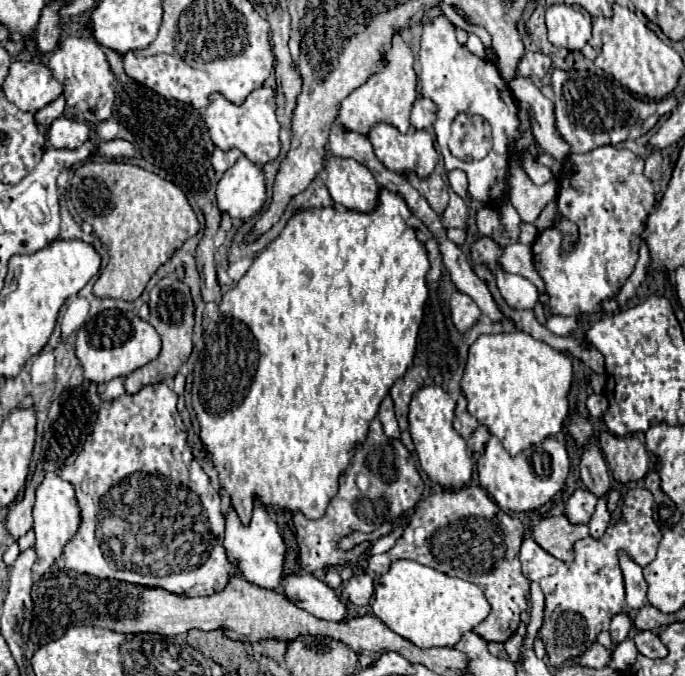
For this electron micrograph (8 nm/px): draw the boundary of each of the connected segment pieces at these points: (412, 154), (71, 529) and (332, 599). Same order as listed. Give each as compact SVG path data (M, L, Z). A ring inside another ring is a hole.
M378 123L370 135L368 135L372 147L374 147L374 153L376 157L394 173L398 175L406 175L408 171L410 173L416 173L420 179L422 177L428 177L434 167L438 165L438 155L436 155L436 149L434 149L434 139L428 131L418 131L418 129L410 129L406 135L400 135L392 125L386 125L386 123Z
M46 473L42 485L36 491L36 505L34 505L34 531L36 531L36 553L38 561L34 565L34 573L44 575L62 555L64 545L76 535L80 527L80 505L74 495L74 487L60 479L56 473Z
M290 575L282 581L282 587L298 607L306 609L308 613L326 619L326 621L346 621L350 617L350 609L346 603L330 589L326 583L316 579L314 575Z

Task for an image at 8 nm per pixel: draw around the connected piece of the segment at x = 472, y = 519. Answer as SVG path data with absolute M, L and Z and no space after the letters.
M462 487L462 489L452 489L452 491L444 489L442 493L428 495L414 507L414 513L412 513L410 523L406 525L402 537L396 541L396 545L390 551L370 557L368 569L376 575L382 575L390 569L390 565L396 559L410 559L410 561L418 561L426 567L432 567L436 571L442 571L450 577L460 577L460 579L466 579L466 581L478 585L484 591L486 599L490 601L492 611L490 611L488 619L484 619L484 623L480 623L474 631L486 641L504 643L516 631L516 627L520 623L520 613L528 609L530 581L522 575L520 561L518 561L518 551L520 551L522 539L524 539L522 519L514 515L508 521L508 515L490 499L490 495L482 487Z

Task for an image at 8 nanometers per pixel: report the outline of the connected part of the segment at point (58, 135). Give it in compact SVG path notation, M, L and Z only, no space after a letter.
M58 117L48 129L48 141L56 149L78 149L84 141L88 141L90 127L82 121Z

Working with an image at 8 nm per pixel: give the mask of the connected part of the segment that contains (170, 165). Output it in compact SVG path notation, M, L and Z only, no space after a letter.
M104 47L104 53L106 53L110 69L118 81L116 103L114 103L114 121L120 125L118 137L134 143L134 147L140 151L140 155L148 163L152 163L156 169L160 169L164 179L178 185L204 213L206 229L204 229L204 237L196 249L196 261L198 261L198 271L200 271L200 279L202 279L202 297L206 303L220 301L222 293L220 293L220 285L216 281L216 259L214 259L214 235L220 225L220 211L216 207L216 193L214 193L218 181L214 177L212 163L210 163L214 143L208 135L202 115L200 115L200 111L196 111L194 107L190 107L186 103L180 103L180 101L168 103L158 93L132 81L124 73L120 55L116 55L116 51L106 49L106 47Z

